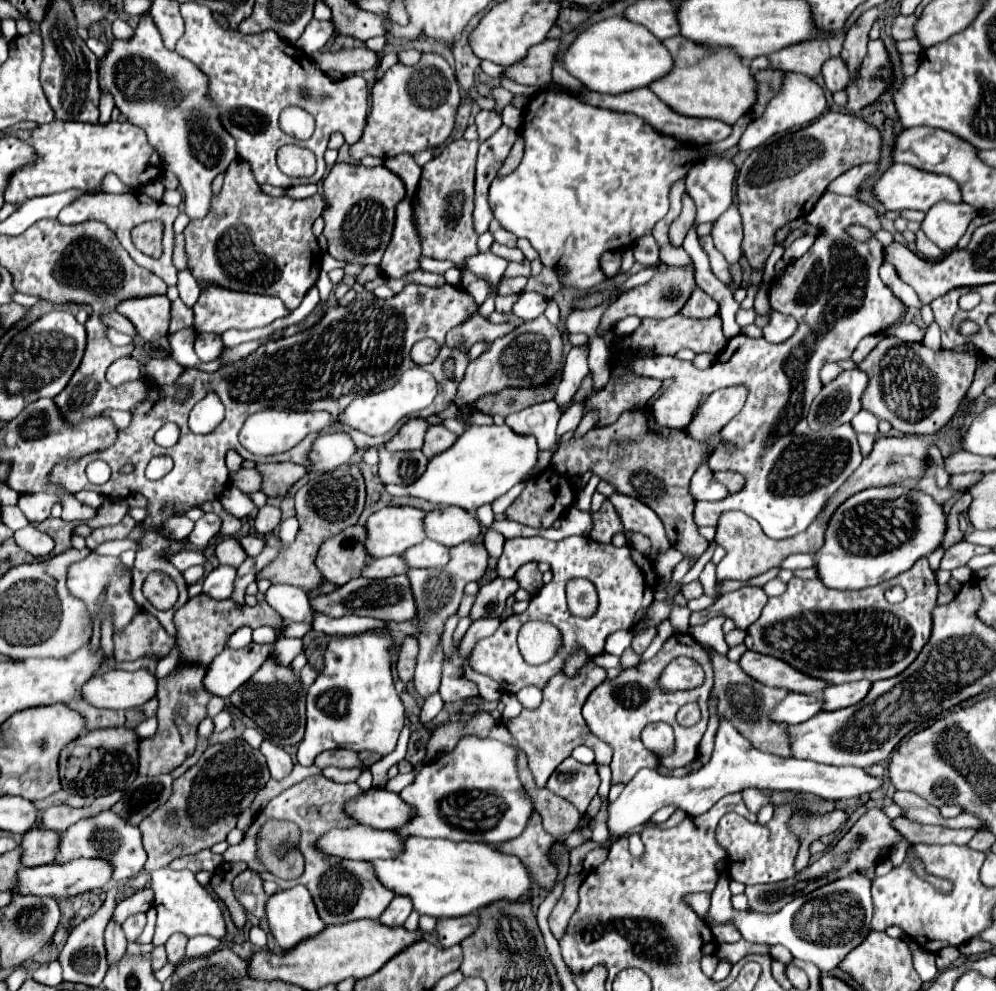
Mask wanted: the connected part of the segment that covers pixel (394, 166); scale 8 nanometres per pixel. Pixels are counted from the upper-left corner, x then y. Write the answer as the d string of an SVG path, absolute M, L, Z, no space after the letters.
M398 154L384 161L384 166L392 170L406 186L406 196L412 198L416 192L416 184L420 180L420 166L414 162L410 154Z

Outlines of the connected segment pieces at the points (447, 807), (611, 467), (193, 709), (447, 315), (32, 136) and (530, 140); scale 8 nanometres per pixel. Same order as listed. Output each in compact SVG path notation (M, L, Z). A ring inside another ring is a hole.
M460 738L454 752L426 762L416 774L414 782L408 784L400 798L414 808L414 816L398 828L396 834L402 836L422 836L422 838L448 838L454 842L486 842L498 846L506 840L520 836L526 828L528 816L534 812L530 798L526 796L518 772L516 772L516 750L492 738Z
M648 410L624 412L618 422L606 428L594 428L582 438L564 440L560 452L552 458L552 466L564 476L580 476L592 470L612 484L616 492L634 496L650 506L662 518L672 548L682 554L700 556L708 548L708 542L698 534L698 526L694 524L694 498L688 484L696 468L702 464L704 454L712 454L720 444L720 438L716 434L708 440L708 444L700 444L686 436L684 430L658 428L644 432L644 422L654 422Z
M178 668L170 676L158 682L156 698L158 698L158 730L152 738L144 738L138 742L140 752L140 776L158 776L168 774L178 768L188 756L196 750L196 728L206 718L206 704L210 700L208 692L202 686L204 668Z
M408 284L400 294L388 300L380 300L370 292L362 292L348 306L326 308L324 316L312 328L288 338L268 342L260 346L256 352L248 354L246 358L228 366L220 366L216 374L208 374L198 368L184 368L184 372L178 376L178 382L180 386L192 388L192 398L184 404L176 404L172 400L178 386L152 384L146 398L130 410L132 422L128 424L128 428L118 430L118 436L110 448L82 456L78 460L62 460L54 466L54 470L50 470L52 474L48 482L66 492L94 490L102 492L106 498L112 498L112 492L140 492L150 500L150 516L146 518L146 526L158 526L164 520L172 518L172 512L186 512L188 508L200 506L208 500L216 500L226 490L228 468L224 466L224 456L228 450L236 450L240 456L244 456L244 460L252 462L280 460L308 466L308 460L304 460L304 456L308 454L308 444L312 444L312 438L304 438L290 452L280 454L280 458L252 456L238 442L238 432L244 426L244 420L266 406L286 410L346 410L346 406L354 398L368 392L392 388L404 370L414 368L416 364L410 358L410 350L422 338L434 338L438 344L442 344L442 348L434 362L426 364L426 370L438 382L438 398L434 398L434 402L426 410L422 410L420 416L426 418L430 414L440 414L444 408L452 404L452 394L456 394L456 382L460 382L460 376L464 376L464 370L468 366L468 354L448 348L444 344L444 336L450 328L460 326L468 316L474 316L476 310L478 304L474 302L474 298L468 296L468 292L458 290L450 284L442 288ZM448 358L454 360L454 380L444 376L442 364ZM208 390L216 390L222 396L226 416L214 432L194 434L188 428L188 414L192 406L206 396ZM166 422L176 422L180 426L180 440L172 448L162 448L154 442L154 434ZM158 454L168 454L174 460L174 468L170 474L166 474L162 482L150 482L144 476L144 468ZM92 458L102 458L112 468L110 480L102 486L96 486L86 478L84 470L88 460ZM128 462L136 466L134 472L124 476L118 474L120 468Z
M52 120L50 124L18 122L12 128L16 128L12 134L32 146L36 152L36 158L30 164L18 168L8 178L4 200L12 204L22 204L24 200L34 196L46 196L70 188L90 190L100 186L102 178L108 172L114 172L124 184L134 190L148 184L150 178L154 180L160 176L162 164L154 148L148 144L146 132L130 122L108 122L106 126L102 126Z
M538 92L526 108L526 124L522 124L526 150L520 166L490 184L490 210L500 226L518 238L528 238L538 250L544 266L554 272L568 268L564 286L588 292L606 280L600 270L600 254L606 250L622 250L640 236L652 232L654 224L668 212L670 186L688 174L688 168L700 158L710 158L694 146L680 144L670 136L660 136L640 116L612 112L574 100L568 92Z

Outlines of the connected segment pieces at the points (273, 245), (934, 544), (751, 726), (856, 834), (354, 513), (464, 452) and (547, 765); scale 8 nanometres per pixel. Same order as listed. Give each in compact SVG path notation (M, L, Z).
M234 160L224 178L224 186L218 194L212 196L210 210L204 218L190 220L184 228L186 238L186 256L188 256L188 270L196 278L198 286L220 286L236 292L252 292L252 294L268 294L278 296L288 310L296 310L304 298L304 294L316 284L320 274L320 258L322 252L318 248L318 240L312 234L312 224L320 216L324 208L324 200L320 194L310 196L306 200L292 200L288 196L270 198L260 192L256 180L252 180L252 170L244 160Z
M904 486L868 488L836 508L824 532L824 544L814 554L814 568L828 588L862 590L898 576L920 556L932 554L942 544L944 532L944 508L928 494Z
M702 646L702 648L710 654L710 662L714 670L714 686L710 696L716 696L718 700L718 706L716 706L718 720L732 720L734 728L744 738L748 738L754 748L788 758L788 752L784 752L784 744L780 744L780 736L784 736L786 724L768 724L768 712L772 704L778 704L788 692L780 688L768 688L764 684L756 684L756 680L752 680L746 672L742 672L738 662L730 662L726 656L720 656L708 646Z
M872 808L866 814L862 814L856 824L844 834L844 838L832 846L826 854L822 854L814 864L806 866L802 872L798 872L796 876L782 880L782 882L774 882L774 884L756 884L756 886L746 886L746 898L748 898L748 906L752 912L762 912L762 914L772 914L778 912L784 904L792 902L794 898L800 898L824 884L828 884L830 880L838 880L848 876L850 872L866 872L868 868L876 866L878 862L882 862L882 858L886 856L886 852L892 848L892 844L900 838L900 834L890 826L890 818L880 810L880 808Z
M356 464L324 472L320 476L312 476L298 492L296 492L296 518L300 522L300 530L290 548L280 548L278 558L270 564L268 570L262 570L258 578L268 578L272 584L292 584L302 588L304 592L316 588L322 580L318 568L314 564L316 552L320 548L320 540L342 532L346 526L354 526L364 508L364 478Z
M492 424L492 426L468 426L464 430L464 434L458 436L458 440L448 450L434 454L428 460L426 472L418 480L414 480L408 486L398 486L400 494L392 494L392 496L414 496L414 498L428 500L432 504L458 506L458 508L464 508L466 512L476 512L482 504L494 502L496 498L506 494L512 486L522 482L524 478L528 478L534 472L536 460L538 460L538 444L536 444L534 436L520 436L520 434L512 432L506 424L504 426L496 426L496 424Z
M594 662L584 664L570 678L560 672L556 676L552 676L548 680L548 684L544 686L544 700L542 700L542 704L538 708L534 708L534 710L524 708L514 720L506 722L510 734L518 740L520 748L528 756L528 766L530 766L530 772L532 772L538 788L546 786L548 778L558 768L558 764L564 758L568 758L570 752L576 746L580 746L580 744L584 744L584 746L594 750L598 764L610 764L610 760L612 760L612 746L602 742L602 740L598 740L596 736L592 736L592 732L588 730L588 726L586 726L584 718L582 718L584 700L602 682L604 682L604 668L596 666Z

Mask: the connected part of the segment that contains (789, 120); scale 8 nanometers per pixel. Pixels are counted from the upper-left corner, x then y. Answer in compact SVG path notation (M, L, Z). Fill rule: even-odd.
M786 72L780 92L768 102L764 114L760 118L754 118L748 124L748 128L744 130L744 134L738 140L738 148L752 150L752 148L758 148L764 140L768 140L770 136L774 136L778 132L786 132L796 126L806 126L812 120L816 120L824 112L824 108L826 108L826 96L824 96L824 88L818 82L814 82L812 78L808 78L804 74Z

